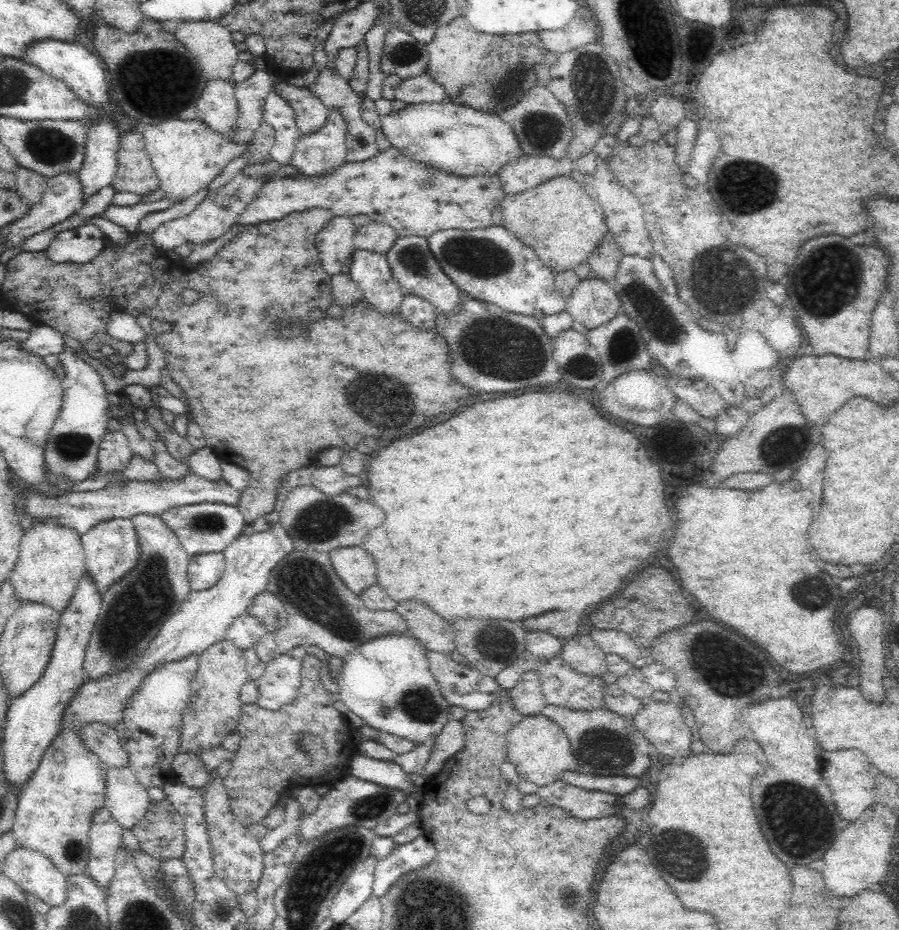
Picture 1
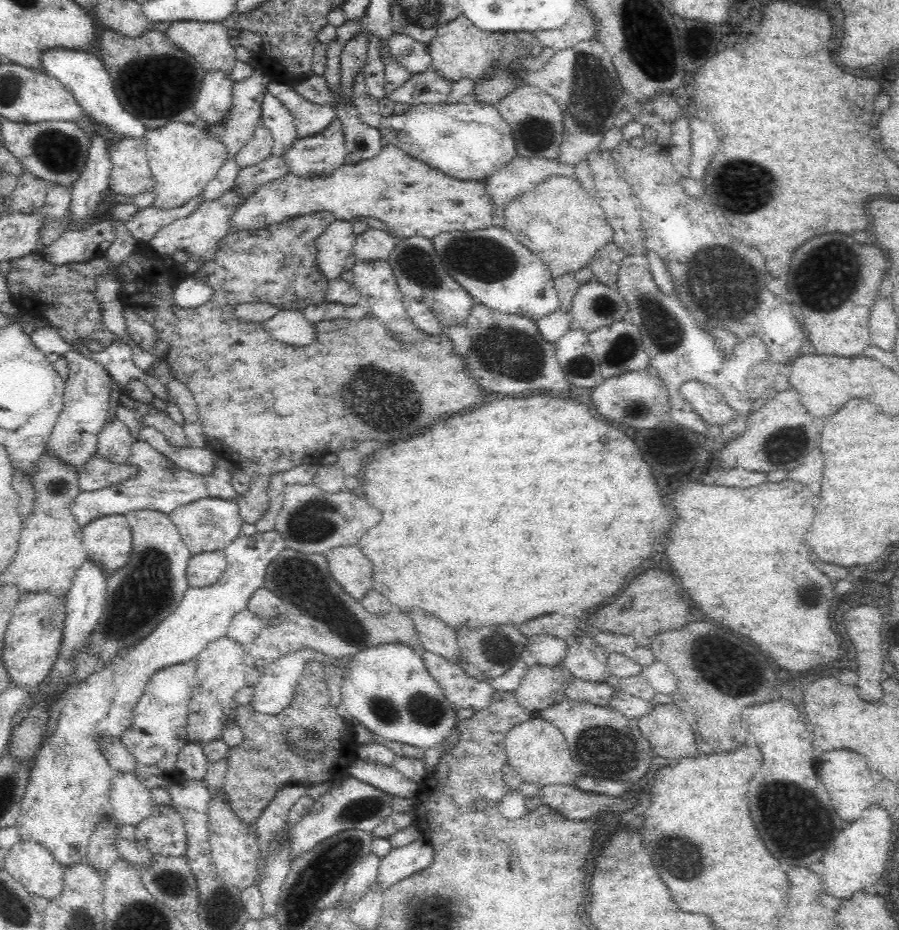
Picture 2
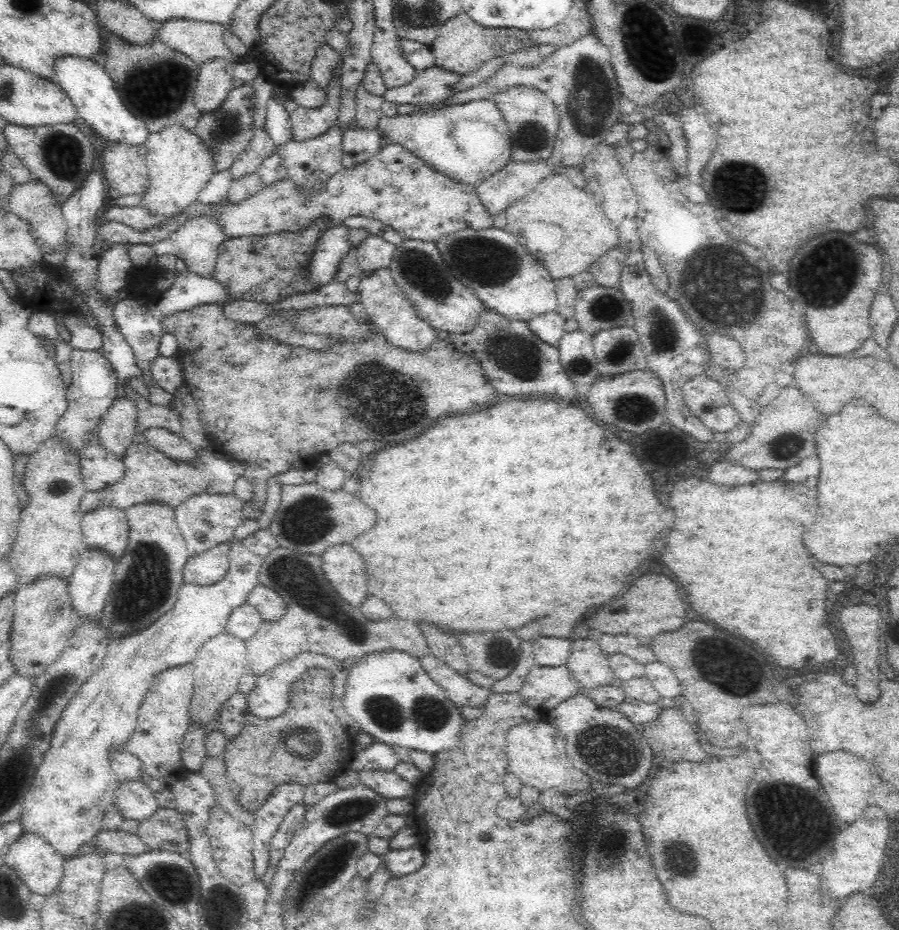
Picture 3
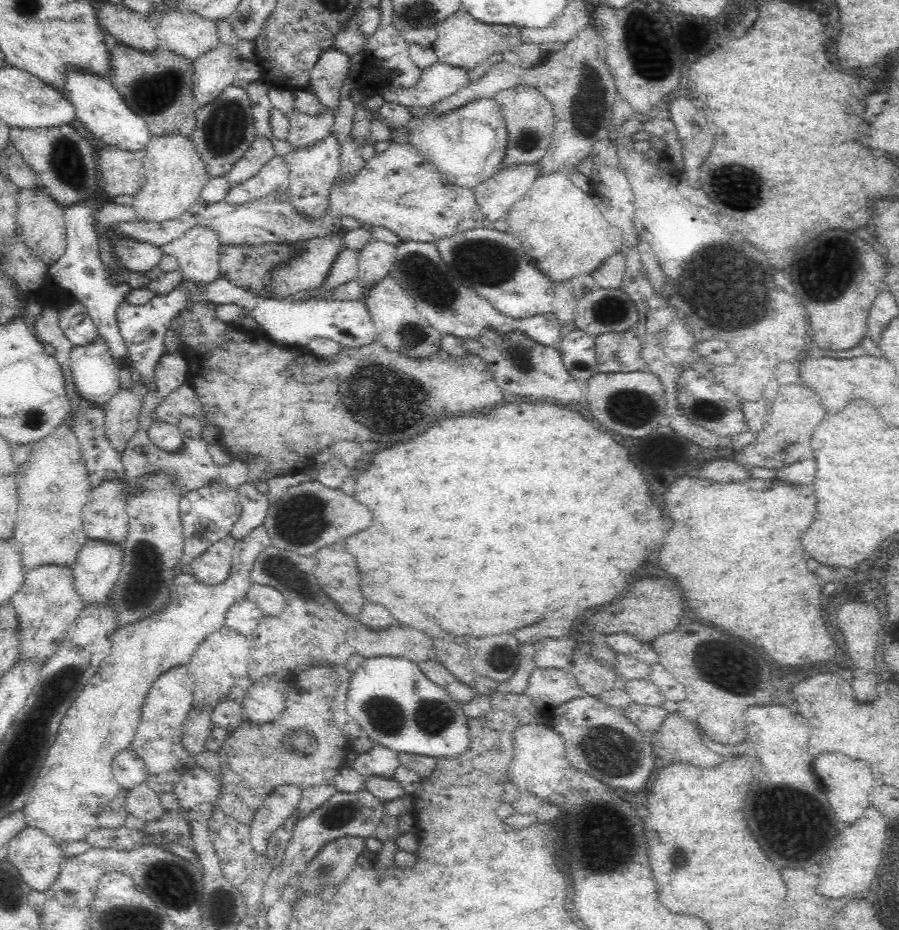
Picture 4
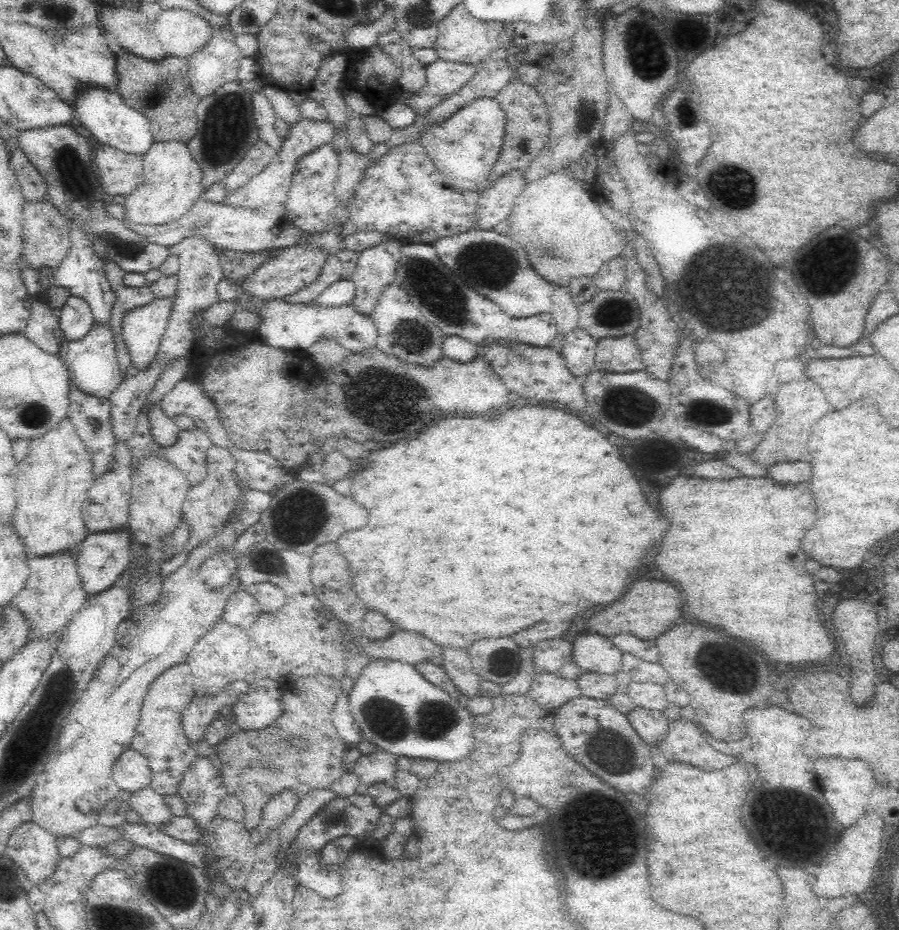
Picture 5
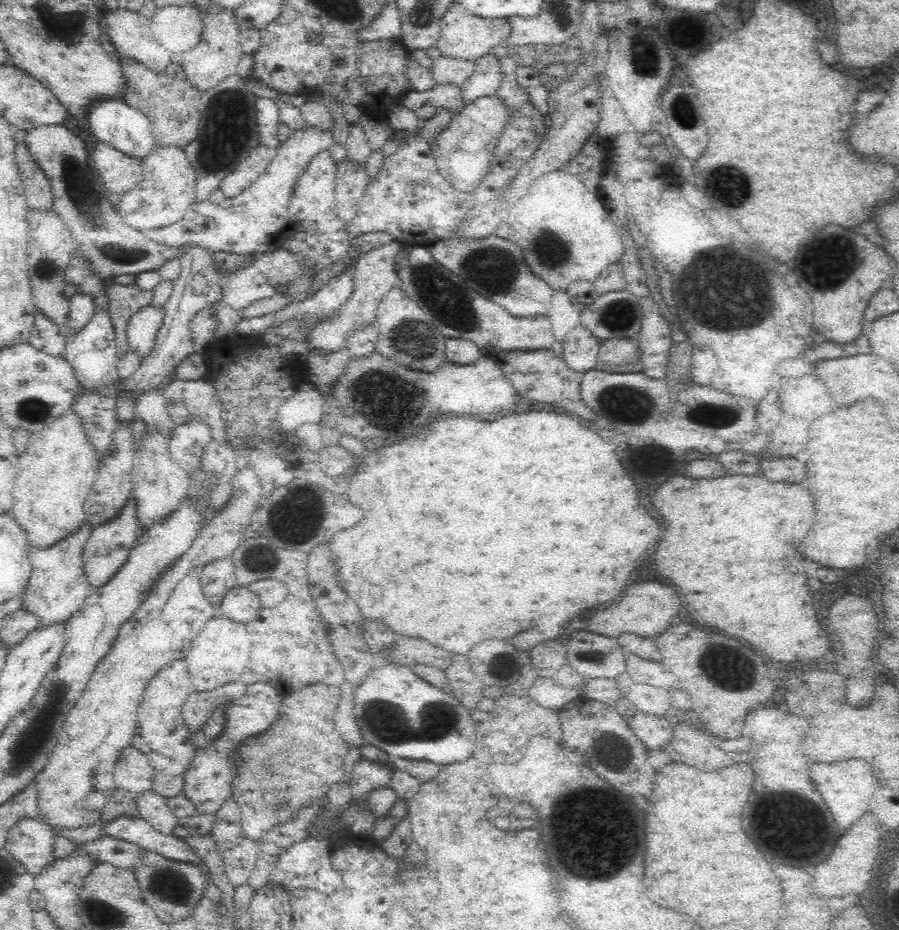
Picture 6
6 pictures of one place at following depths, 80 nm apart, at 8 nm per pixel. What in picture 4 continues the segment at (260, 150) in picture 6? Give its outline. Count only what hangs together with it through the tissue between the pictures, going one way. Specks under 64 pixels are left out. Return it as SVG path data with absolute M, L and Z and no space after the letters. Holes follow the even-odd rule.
M257 136L243 157L234 164L226 176L228 185L242 184L245 180L252 178L258 171L274 158L275 148L270 140Z

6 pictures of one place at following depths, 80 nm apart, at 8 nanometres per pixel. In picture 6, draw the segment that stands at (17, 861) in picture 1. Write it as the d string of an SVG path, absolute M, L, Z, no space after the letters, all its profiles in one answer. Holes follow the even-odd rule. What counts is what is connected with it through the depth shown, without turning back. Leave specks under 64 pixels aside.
M22 818L18 820L7 835L5 843L5 849L14 859L20 864L24 865L24 868L31 874L40 874L50 862L54 862L52 856L52 850L54 850L56 835L50 825L42 824L39 819L34 818Z

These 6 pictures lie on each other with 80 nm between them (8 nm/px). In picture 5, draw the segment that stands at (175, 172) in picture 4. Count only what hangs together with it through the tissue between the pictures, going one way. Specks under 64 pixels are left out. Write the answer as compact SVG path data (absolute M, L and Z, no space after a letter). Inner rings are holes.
M154 142L143 154L143 182L125 196L125 220L139 226L159 226L174 222L202 196L202 171L182 142Z

